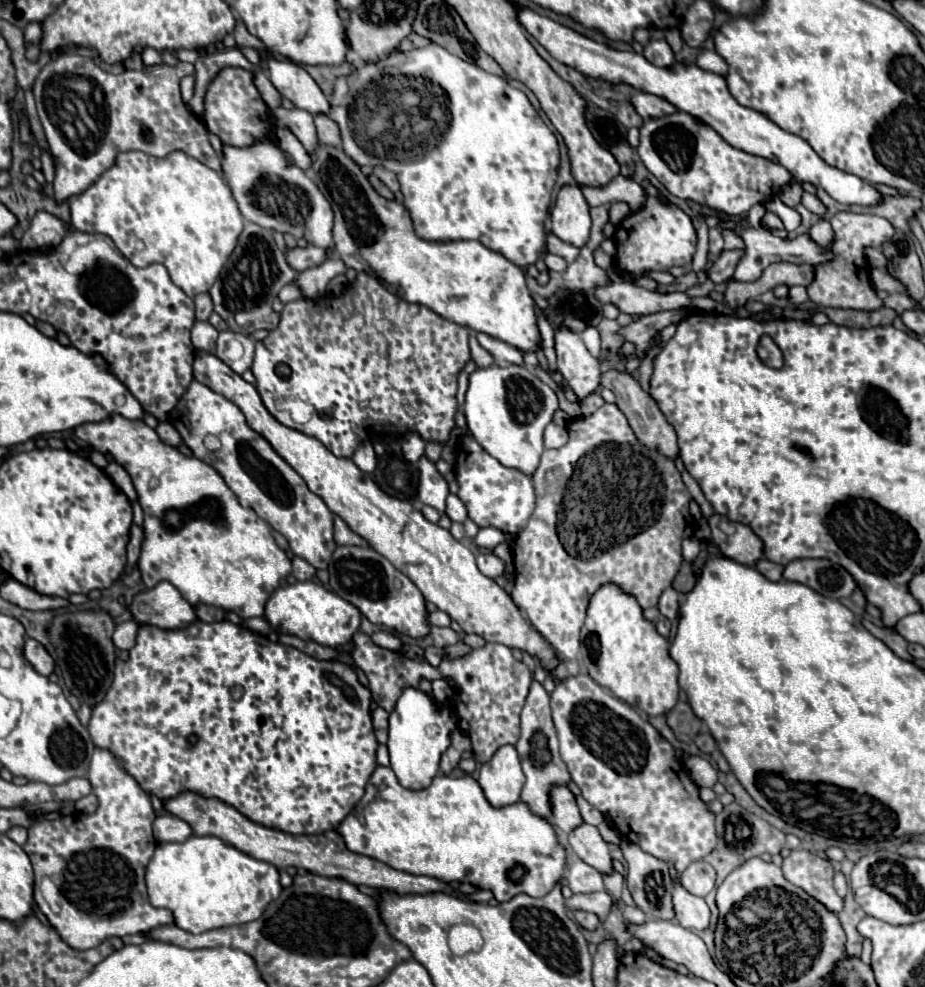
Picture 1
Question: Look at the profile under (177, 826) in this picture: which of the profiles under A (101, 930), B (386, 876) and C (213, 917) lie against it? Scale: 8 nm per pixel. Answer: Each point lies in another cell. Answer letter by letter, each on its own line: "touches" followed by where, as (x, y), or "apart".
A: touches (152, 830)
B: touches (183, 821)
C: touches (175, 842)

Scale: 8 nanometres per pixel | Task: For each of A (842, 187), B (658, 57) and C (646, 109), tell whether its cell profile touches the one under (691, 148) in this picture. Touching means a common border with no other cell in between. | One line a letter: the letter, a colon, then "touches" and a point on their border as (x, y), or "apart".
A: touches (737, 147)
B: apart
C: touches (660, 117)

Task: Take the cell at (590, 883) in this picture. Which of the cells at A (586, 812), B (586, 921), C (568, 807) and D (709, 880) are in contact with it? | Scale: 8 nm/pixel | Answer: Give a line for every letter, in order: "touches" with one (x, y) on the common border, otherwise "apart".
A: apart
B: apart
C: apart
D: apart

